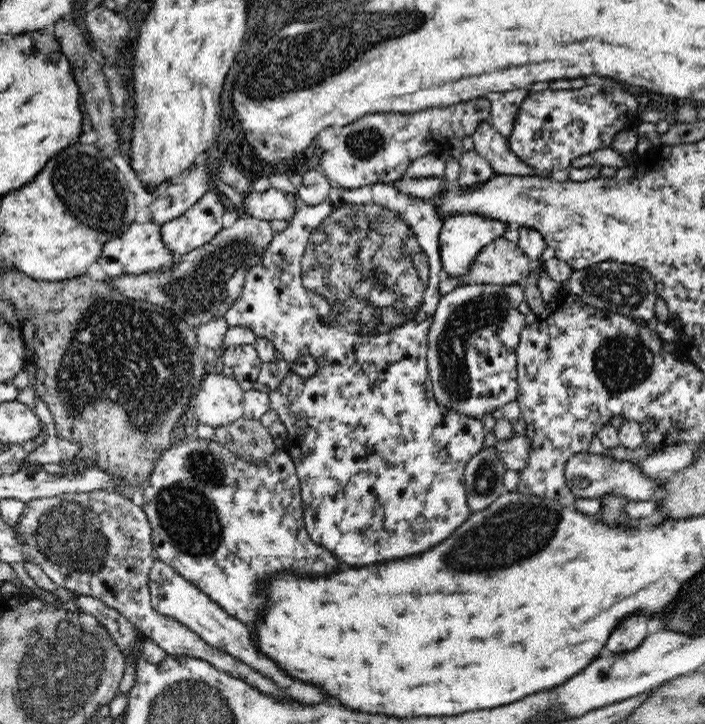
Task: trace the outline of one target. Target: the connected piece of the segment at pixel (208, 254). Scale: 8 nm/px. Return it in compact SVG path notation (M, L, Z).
M238 217L232 226L222 228L210 242L178 257L170 268L164 266L152 272L107 276L104 282L128 299L164 307L178 314L188 326L200 328L216 318L225 318L227 310L242 294L247 272L260 262L274 235L269 220Z

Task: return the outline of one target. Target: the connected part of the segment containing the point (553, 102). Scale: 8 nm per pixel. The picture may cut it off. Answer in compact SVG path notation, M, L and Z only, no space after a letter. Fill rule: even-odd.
M585 85L574 90L552 90L549 87L536 92L530 90L516 114L512 132L507 137L512 152L518 155L518 159L526 163L528 167L532 167L536 174L550 175L557 170L568 170L568 168L570 170L573 160L579 156L612 148L614 136L618 134L619 130L622 130L622 126L626 126L622 122L636 118L636 112L634 112L634 116L632 114L628 116L628 110L622 104L616 104L612 100L612 94L614 94L612 90L610 90L611 94L608 94L608 88L596 92L596 87Z

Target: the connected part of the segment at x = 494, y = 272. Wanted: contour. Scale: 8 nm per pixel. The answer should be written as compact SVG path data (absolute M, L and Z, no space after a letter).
M504 237L496 238L475 256L467 275L461 279L443 277L439 284L440 298L460 285L518 283L530 274L530 264L531 260L517 244Z

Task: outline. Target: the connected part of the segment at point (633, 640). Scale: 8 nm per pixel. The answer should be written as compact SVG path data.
M632 614L626 616L626 620L622 620L618 624L618 628L612 632L612 636L608 638L606 650L610 653L624 653L635 650L642 640L648 634L648 616L642 614Z

